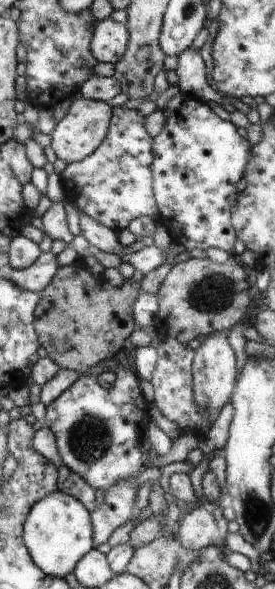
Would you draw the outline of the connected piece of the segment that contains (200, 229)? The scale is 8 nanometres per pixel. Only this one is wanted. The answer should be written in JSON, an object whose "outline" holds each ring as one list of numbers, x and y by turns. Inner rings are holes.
{"outline":[[181,92,169,102,169,106,163,110,167,118,167,126,163,132,155,138,153,144,153,190,155,200,159,206,159,222,167,228,171,236,171,244,175,244,177,250,207,250,207,248,221,248,229,254,235,234,233,224,229,224,229,206,225,202,227,194,235,192,235,184,241,178,241,172,245,172,245,162,249,150,249,142,241,138,231,122,219,120,205,104,199,104]]}

